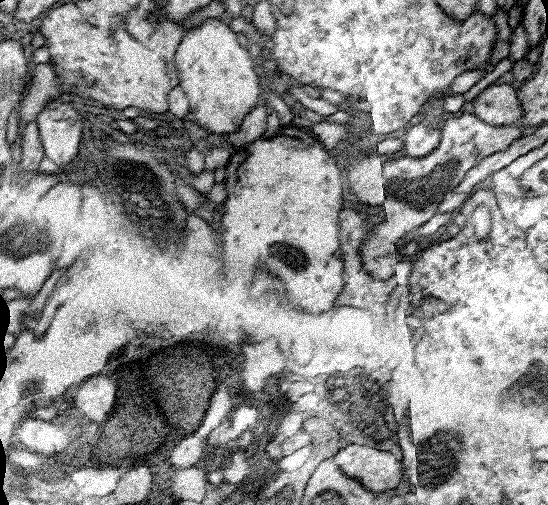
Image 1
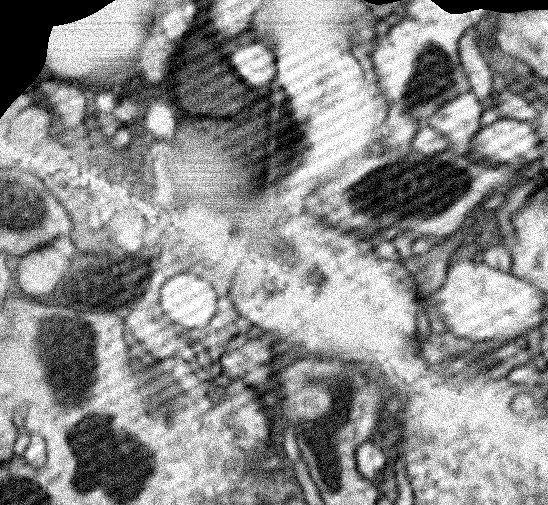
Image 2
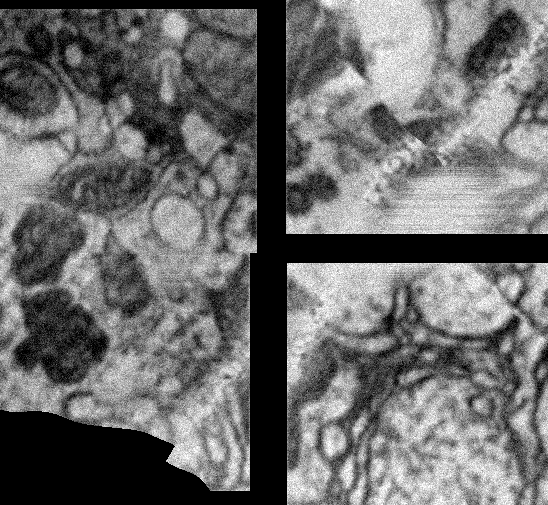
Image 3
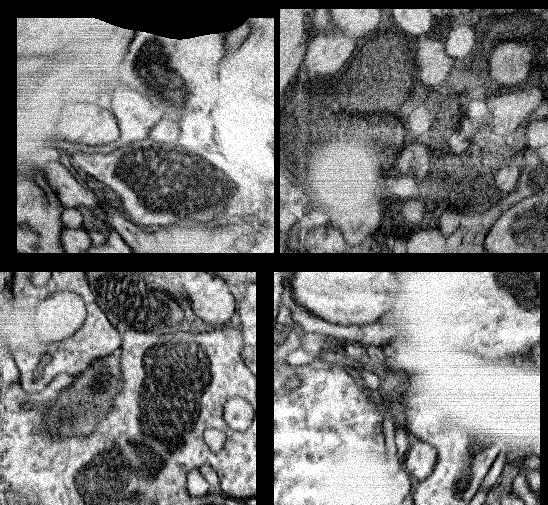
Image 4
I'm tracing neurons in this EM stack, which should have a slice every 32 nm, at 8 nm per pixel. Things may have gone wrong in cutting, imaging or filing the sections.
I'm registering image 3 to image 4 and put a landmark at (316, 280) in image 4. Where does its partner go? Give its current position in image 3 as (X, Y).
(488, 300)

